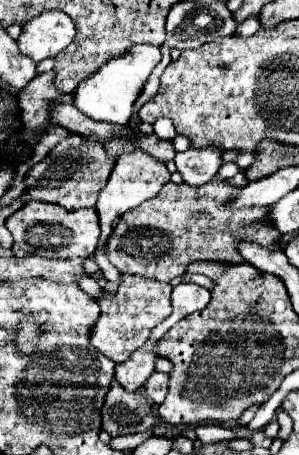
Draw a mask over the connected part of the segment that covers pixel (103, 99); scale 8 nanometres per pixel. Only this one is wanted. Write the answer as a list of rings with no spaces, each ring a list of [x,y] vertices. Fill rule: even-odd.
[[[133,44],[127,52],[109,58],[97,72],[87,76],[79,82],[77,90],[73,92],[73,106],[79,108],[85,116],[125,126],[133,114],[133,104],[139,98],[151,70],[161,62],[161,50],[153,44]]]

